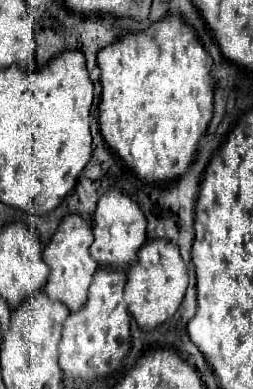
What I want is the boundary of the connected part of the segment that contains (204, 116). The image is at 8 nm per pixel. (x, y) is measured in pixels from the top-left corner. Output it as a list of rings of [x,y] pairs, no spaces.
[[[167,16],[167,20],[157,20],[153,22],[147,30],[141,32],[129,32],[123,38],[115,40],[113,44],[105,46],[99,54],[97,54],[97,64],[99,64],[99,82],[101,82],[101,102],[99,102],[99,130],[105,138],[105,142],[109,144],[109,148],[145,182],[169,182],[181,176],[181,172],[185,172],[191,164],[191,160],[195,158],[197,146],[199,146],[199,138],[205,134],[207,124],[213,116],[213,86],[215,82],[211,80],[211,56],[207,56],[207,50],[203,48],[203,44],[199,44],[199,38],[195,36],[195,32],[191,32],[189,24],[183,24],[183,20],[179,20],[179,16]]]

